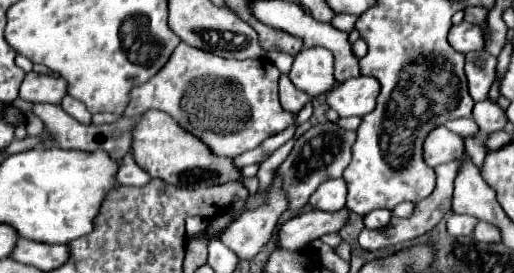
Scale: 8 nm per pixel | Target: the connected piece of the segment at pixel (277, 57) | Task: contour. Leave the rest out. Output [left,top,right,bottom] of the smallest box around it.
[267,52,293,74]

